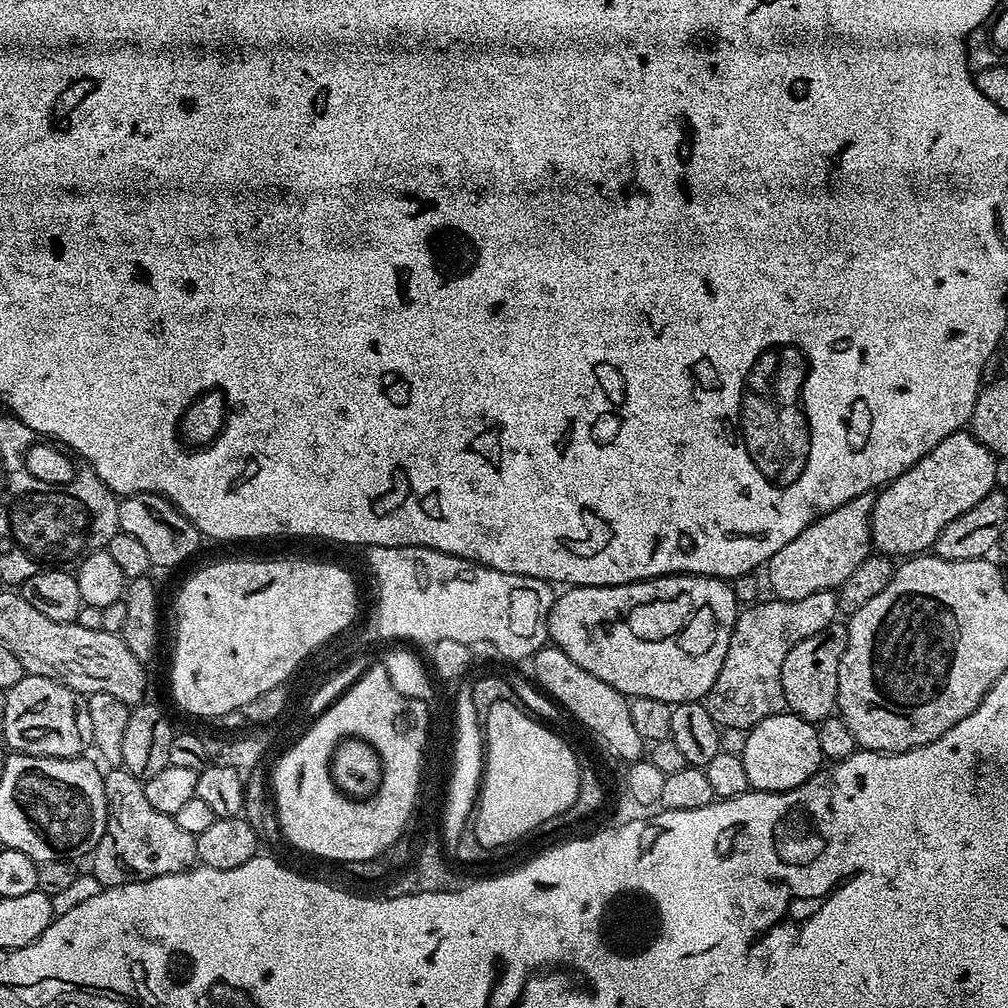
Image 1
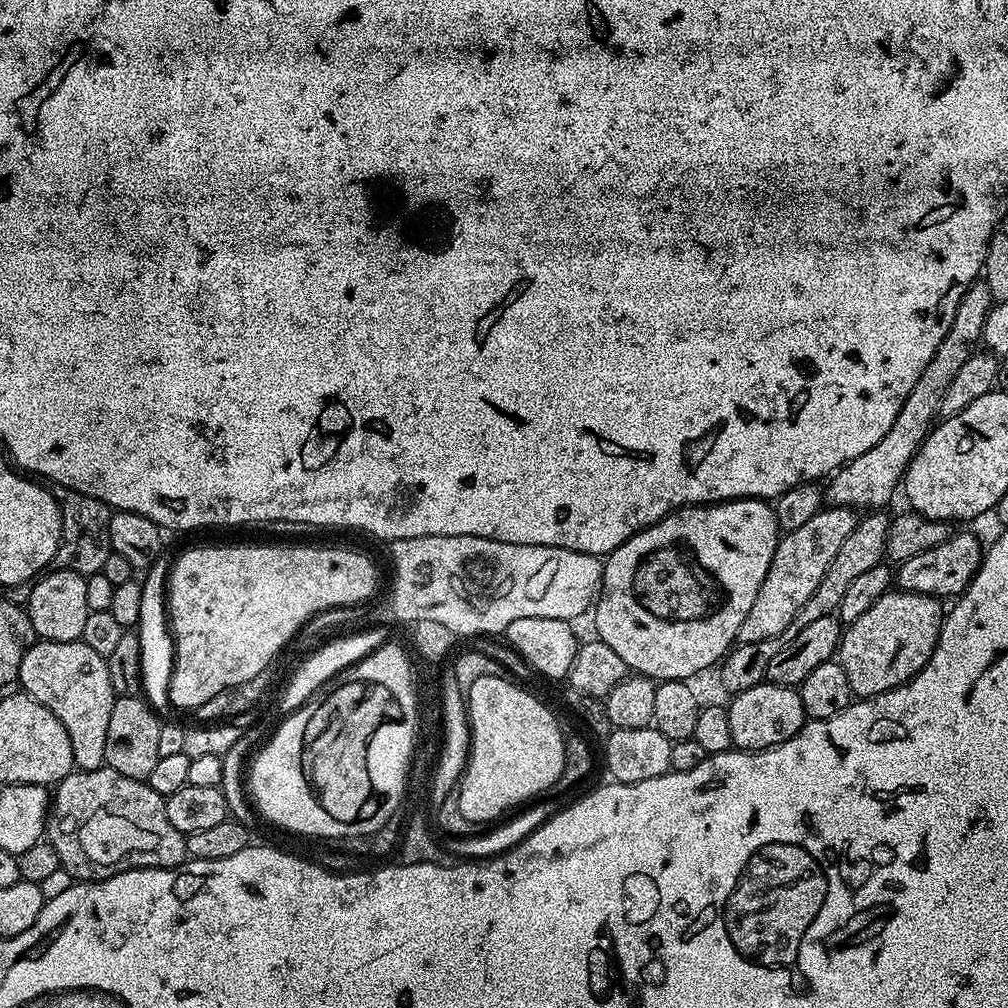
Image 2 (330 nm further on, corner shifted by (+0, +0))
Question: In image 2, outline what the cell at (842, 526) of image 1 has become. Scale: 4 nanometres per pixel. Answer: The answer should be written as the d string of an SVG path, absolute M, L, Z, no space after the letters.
M983 282L971 284L966 294L962 294L958 302L958 310L954 310L954 322L948 324L946 334L934 358L930 358L926 370L922 370L922 378L914 382L914 390L910 390L906 402L902 402L902 410L898 410L898 418L894 418L894 426L886 430L886 438L882 438L878 446L866 450L866 454L845 464L831 477L832 485L829 486L828 492L826 488L826 500L829 505L853 510L860 510L860 508L880 510L885 507L883 504L895 492L897 495L905 470L910 466L920 445L924 443L924 439L937 423L942 400L946 398L951 382L981 343L986 318L990 314L993 303L991 292Z

